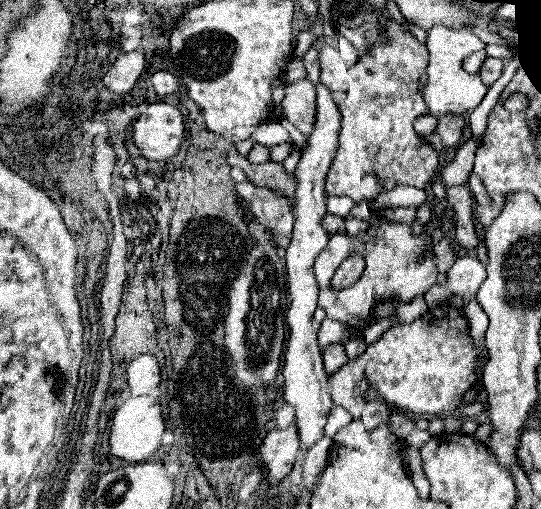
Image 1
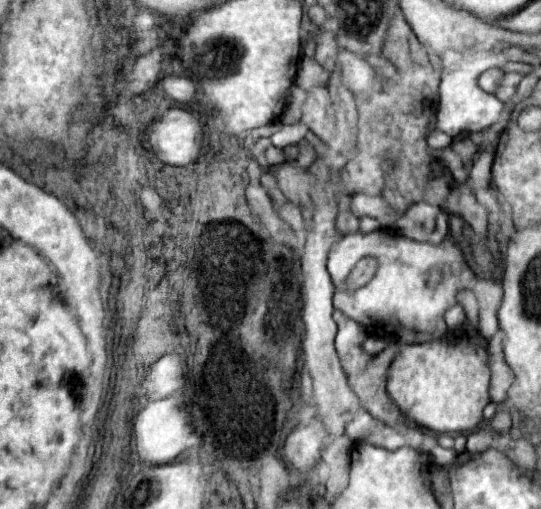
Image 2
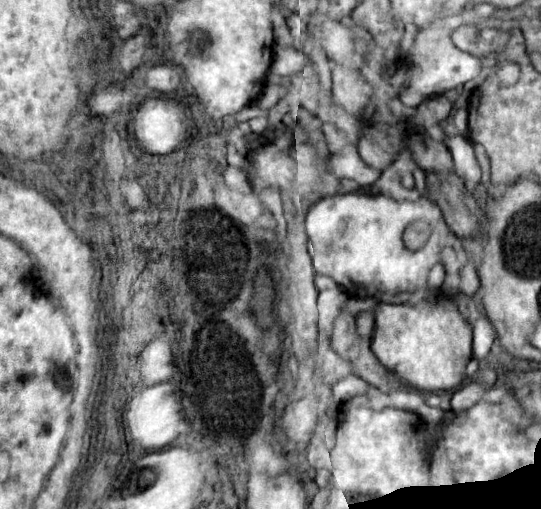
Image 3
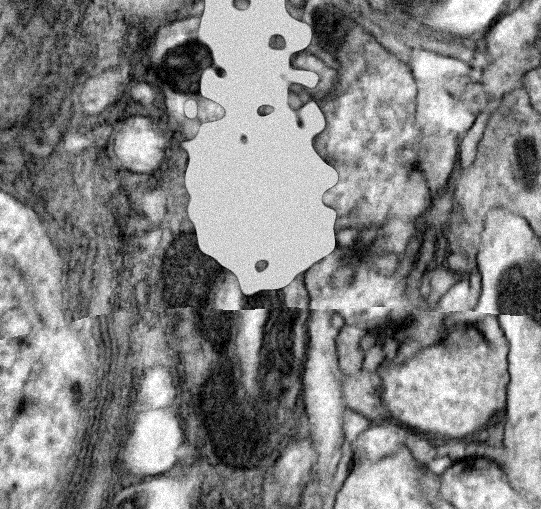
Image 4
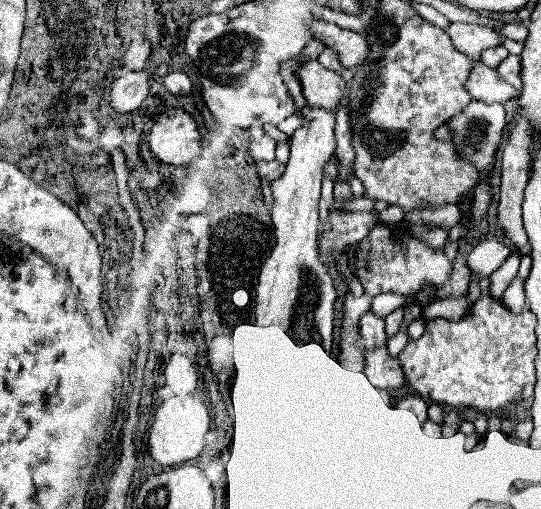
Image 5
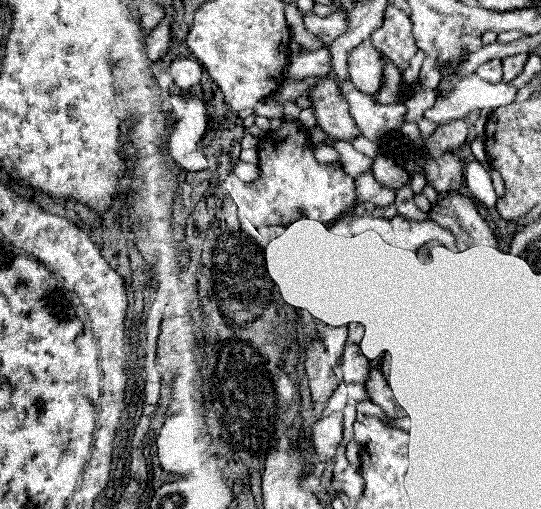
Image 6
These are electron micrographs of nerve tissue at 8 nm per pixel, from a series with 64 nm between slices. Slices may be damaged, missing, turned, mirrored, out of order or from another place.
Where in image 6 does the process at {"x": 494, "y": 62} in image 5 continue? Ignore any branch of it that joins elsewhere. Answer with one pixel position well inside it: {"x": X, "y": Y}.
{"x": 492, "y": 73}

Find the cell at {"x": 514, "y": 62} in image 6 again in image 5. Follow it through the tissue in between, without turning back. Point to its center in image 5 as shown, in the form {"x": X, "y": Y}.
{"x": 511, "y": 70}

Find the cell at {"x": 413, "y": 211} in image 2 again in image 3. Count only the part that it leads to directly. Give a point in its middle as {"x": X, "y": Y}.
{"x": 404, "y": 164}

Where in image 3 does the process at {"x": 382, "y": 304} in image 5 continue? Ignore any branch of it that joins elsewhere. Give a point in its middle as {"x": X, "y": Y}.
{"x": 330, "y": 303}

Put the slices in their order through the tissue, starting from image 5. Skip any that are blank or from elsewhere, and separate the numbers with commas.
5, 4, 1, 2, 3, 6

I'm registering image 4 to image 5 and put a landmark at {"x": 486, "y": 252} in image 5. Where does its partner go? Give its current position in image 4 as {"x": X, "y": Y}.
{"x": 435, "y": 278}

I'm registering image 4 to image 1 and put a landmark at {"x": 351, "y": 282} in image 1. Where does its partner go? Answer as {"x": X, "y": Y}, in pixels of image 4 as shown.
{"x": 342, "y": 291}

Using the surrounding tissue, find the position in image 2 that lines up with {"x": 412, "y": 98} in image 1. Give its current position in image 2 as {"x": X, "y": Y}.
{"x": 425, "y": 116}

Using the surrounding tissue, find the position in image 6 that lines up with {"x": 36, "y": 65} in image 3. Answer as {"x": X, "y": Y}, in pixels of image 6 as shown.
{"x": 70, "y": 89}

